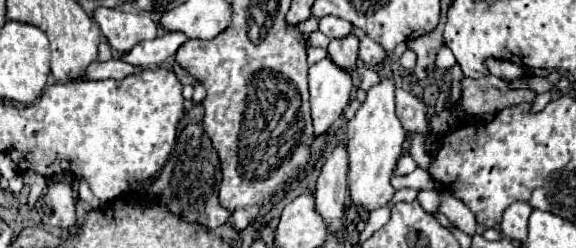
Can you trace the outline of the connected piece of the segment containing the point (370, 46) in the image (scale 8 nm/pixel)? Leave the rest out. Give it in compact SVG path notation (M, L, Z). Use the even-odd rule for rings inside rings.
M360 36L360 60L366 66L380 66L388 60L388 54L384 52L384 48L380 48L380 44L376 44L368 36Z

